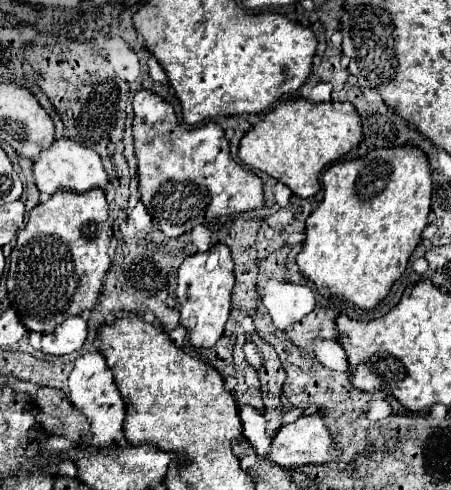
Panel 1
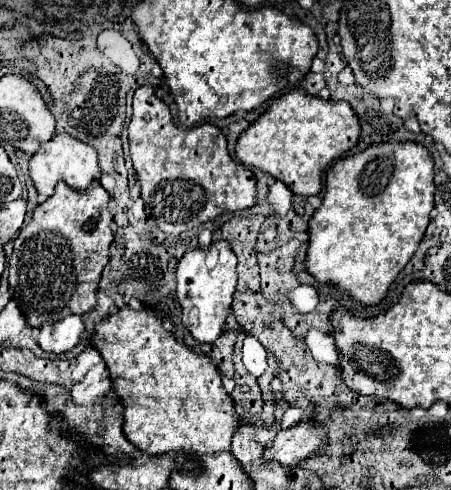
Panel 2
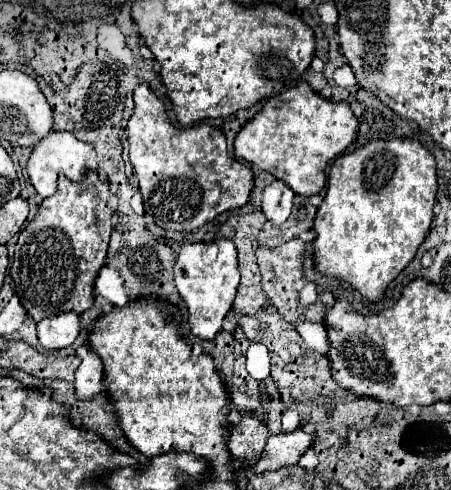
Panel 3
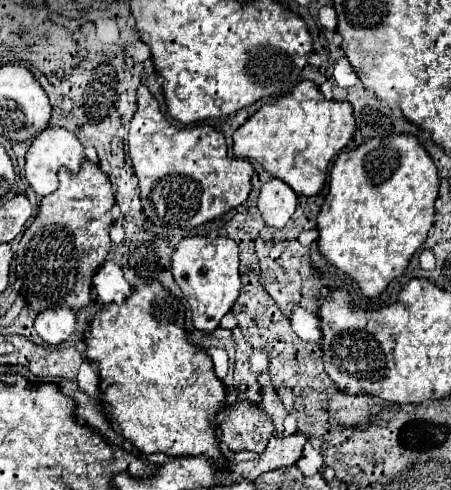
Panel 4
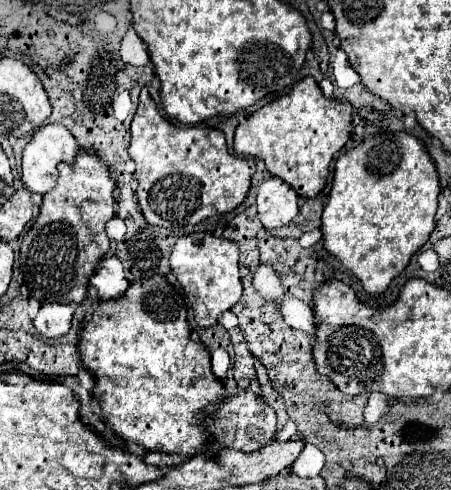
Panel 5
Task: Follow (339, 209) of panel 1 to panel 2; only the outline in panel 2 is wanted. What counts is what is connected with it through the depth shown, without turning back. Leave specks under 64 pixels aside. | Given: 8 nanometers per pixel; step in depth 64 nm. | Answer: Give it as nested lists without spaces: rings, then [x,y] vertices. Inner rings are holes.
[[[392,142],[392,144],[372,144],[368,146],[366,150],[358,152],[358,154],[352,154],[352,156],[344,156],[344,158],[338,158],[326,172],[326,192],[324,192],[324,198],[322,198],[322,206],[314,212],[312,220],[310,220],[310,228],[308,228],[308,234],[310,234],[310,242],[308,242],[308,256],[306,256],[306,268],[308,272],[318,280],[318,282],[332,282],[344,290],[348,290],[352,294],[352,298],[364,302],[364,304],[378,304],[390,284],[396,280],[396,276],[402,272],[402,268],[410,262],[410,258],[414,256],[418,244],[422,242],[424,238],[424,232],[430,224],[430,210],[434,208],[434,160],[430,156],[430,152],[422,146],[422,144],[416,144],[416,142]]]

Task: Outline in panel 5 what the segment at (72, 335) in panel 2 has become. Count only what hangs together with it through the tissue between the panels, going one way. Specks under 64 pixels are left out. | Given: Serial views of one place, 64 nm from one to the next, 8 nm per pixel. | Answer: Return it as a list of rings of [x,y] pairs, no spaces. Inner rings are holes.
[[[42,304],[34,316],[34,328],[44,338],[58,338],[70,330],[74,308],[70,304]]]

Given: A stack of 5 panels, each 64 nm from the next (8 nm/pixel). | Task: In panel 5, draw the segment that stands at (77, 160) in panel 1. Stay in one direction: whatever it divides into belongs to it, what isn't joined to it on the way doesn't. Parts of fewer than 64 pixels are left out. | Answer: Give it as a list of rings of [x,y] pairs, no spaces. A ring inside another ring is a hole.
[[[46,124],[38,128],[32,140],[26,144],[22,152],[22,182],[30,192],[46,194],[56,186],[56,166],[58,162],[72,162],[76,152],[80,150],[76,138],[62,124]]]

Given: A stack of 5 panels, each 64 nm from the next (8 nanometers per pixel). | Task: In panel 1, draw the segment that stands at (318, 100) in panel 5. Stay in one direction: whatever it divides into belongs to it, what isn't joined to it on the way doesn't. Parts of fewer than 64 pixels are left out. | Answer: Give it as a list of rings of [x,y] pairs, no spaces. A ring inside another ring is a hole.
[[[298,96],[280,102],[242,136],[238,158],[286,184],[296,196],[310,198],[318,192],[318,174],[358,146],[360,140],[360,116],[350,102],[312,102]]]

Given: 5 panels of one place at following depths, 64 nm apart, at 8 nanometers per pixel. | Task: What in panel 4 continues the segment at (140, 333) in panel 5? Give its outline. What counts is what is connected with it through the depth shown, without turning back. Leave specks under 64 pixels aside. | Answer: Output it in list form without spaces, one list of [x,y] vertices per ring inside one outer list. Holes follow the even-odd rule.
[[[158,280],[150,282],[150,284],[144,284],[144,286],[136,286],[132,290],[132,294],[124,300],[124,304],[108,304],[108,306],[102,306],[102,310],[94,316],[94,320],[90,322],[90,332],[86,336],[86,360],[90,362],[98,362],[98,372],[100,372],[100,394],[102,394],[102,400],[106,404],[110,404],[110,416],[112,420],[122,428],[122,434],[126,440],[134,442],[134,446],[142,454],[154,454],[164,453],[171,457],[176,456],[198,456],[206,455],[212,458],[212,462],[222,468],[224,466],[224,456],[218,448],[218,438],[216,438],[216,428],[212,424],[212,418],[216,418],[216,414],[220,412],[220,404],[224,404],[224,384],[216,378],[214,374],[214,366],[212,366],[212,358],[202,350],[202,348],[196,348],[194,344],[188,342],[188,336],[186,336],[186,330],[184,330],[184,306],[182,302],[170,294],[170,290],[166,290]]]

